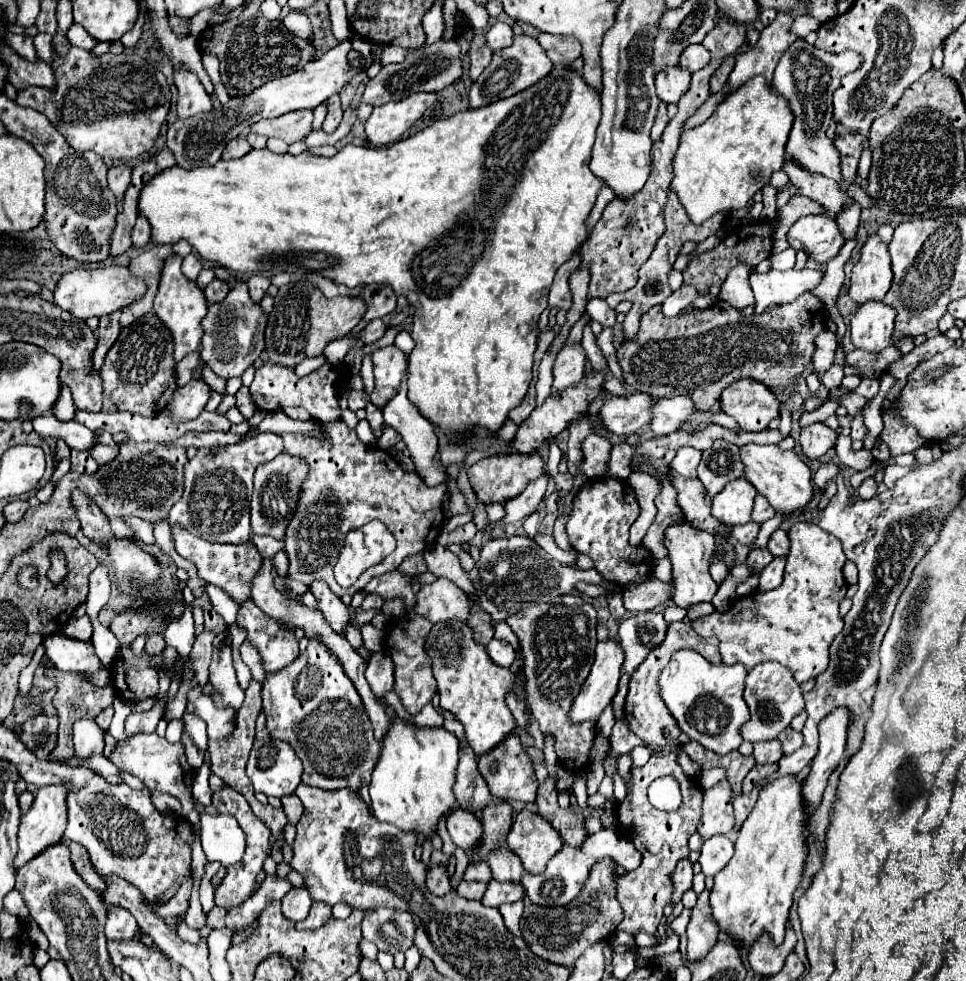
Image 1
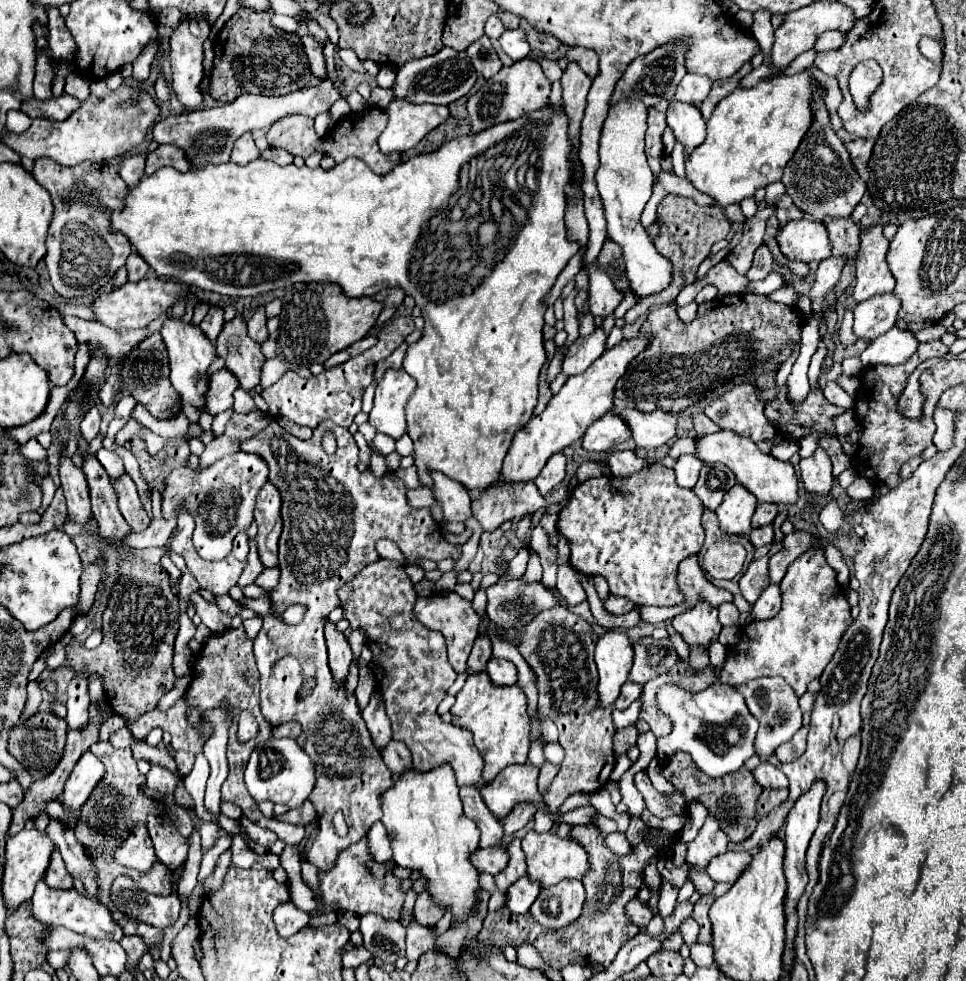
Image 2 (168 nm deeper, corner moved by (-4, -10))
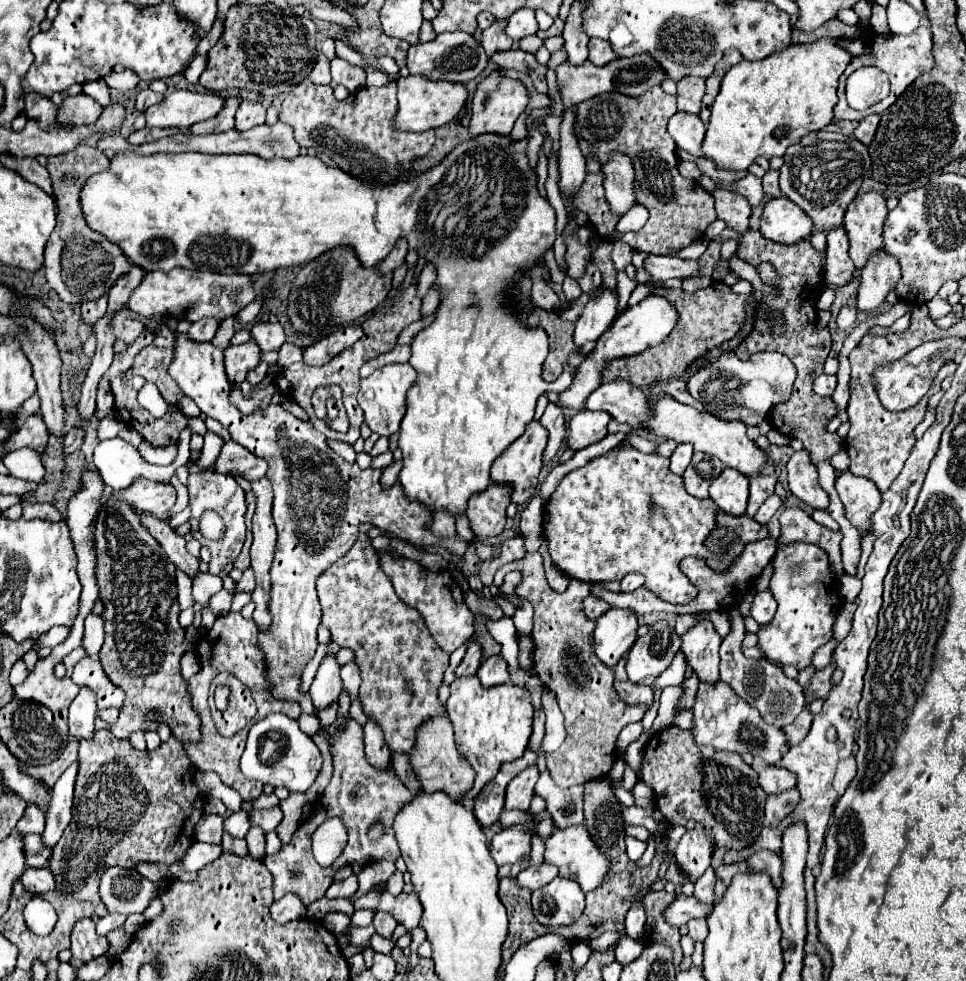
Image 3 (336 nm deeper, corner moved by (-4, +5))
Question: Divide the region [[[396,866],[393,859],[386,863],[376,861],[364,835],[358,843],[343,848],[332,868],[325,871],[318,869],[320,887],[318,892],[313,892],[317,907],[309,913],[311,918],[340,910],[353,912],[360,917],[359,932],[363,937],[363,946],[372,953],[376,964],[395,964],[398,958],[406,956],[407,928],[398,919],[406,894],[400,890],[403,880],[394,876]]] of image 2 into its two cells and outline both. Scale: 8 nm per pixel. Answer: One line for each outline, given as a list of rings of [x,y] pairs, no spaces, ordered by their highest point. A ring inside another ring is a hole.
[[[364,835],[358,843],[343,848],[332,868],[325,871],[318,869],[320,887],[318,892],[313,892],[317,907],[309,913],[310,917],[317,918],[327,913],[347,910],[359,917],[378,913],[386,919],[397,919],[404,906],[406,894],[400,890],[403,880],[394,876],[396,866],[393,859],[386,863],[376,861],[370,852],[368,838]]]
[[[368,913],[360,921],[363,946],[372,953],[376,964],[395,964],[398,958],[406,956],[407,928],[398,918],[386,919],[378,913]]]

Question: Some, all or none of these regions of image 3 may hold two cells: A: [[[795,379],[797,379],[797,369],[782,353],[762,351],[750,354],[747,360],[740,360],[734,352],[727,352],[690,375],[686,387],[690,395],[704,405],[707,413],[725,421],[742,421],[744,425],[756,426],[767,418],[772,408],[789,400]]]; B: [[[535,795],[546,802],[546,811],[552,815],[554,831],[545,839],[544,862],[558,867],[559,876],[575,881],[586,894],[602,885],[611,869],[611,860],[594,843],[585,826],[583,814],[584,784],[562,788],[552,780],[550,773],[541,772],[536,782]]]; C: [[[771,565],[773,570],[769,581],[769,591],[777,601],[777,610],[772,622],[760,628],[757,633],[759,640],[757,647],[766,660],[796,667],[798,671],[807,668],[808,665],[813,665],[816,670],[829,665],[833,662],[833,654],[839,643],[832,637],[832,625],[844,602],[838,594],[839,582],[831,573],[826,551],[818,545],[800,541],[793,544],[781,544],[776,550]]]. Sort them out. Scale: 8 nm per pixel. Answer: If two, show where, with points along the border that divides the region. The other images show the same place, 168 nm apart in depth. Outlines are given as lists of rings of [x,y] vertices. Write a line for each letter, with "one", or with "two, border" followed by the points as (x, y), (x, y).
A: one
B: two, border (584, 825), (579, 824), (554, 830)
C: two, border (832, 639), (830, 638), (811, 656), (811, 664)

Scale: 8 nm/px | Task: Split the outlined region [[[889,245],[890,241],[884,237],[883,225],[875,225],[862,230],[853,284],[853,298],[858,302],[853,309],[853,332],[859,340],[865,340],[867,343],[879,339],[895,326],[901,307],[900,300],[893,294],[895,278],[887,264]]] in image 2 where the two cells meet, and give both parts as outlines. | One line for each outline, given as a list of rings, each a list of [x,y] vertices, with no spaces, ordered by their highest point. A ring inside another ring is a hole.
[[[883,225],[862,230],[853,284],[853,298],[856,302],[893,293],[895,278],[887,264],[889,245],[890,241],[884,237]]]
[[[893,293],[876,295],[859,302],[853,309],[853,329],[859,340],[870,343],[895,326],[900,300]]]

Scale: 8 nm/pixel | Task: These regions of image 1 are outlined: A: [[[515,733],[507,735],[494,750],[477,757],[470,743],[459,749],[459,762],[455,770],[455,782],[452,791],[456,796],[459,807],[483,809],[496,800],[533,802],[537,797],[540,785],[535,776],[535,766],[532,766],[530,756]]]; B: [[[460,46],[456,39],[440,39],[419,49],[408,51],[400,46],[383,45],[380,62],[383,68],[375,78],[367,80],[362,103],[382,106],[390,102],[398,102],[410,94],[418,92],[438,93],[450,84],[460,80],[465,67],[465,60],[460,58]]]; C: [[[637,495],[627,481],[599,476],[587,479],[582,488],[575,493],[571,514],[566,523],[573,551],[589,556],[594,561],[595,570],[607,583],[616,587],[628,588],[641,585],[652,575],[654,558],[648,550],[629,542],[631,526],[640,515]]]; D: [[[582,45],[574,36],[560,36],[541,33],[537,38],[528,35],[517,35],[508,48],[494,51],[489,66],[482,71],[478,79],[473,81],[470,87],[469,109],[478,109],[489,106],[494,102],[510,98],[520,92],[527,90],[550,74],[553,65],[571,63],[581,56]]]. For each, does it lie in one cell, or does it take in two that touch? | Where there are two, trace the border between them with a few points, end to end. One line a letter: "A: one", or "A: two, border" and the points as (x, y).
A: two, border (478, 758), (476, 760), (477, 772), (486, 782), (489, 793), (496, 799)
B: two, border (409, 51), (401, 61), (390, 62), (383, 67)
C: one
D: two, border (535, 38), (544, 51), (553, 64)

